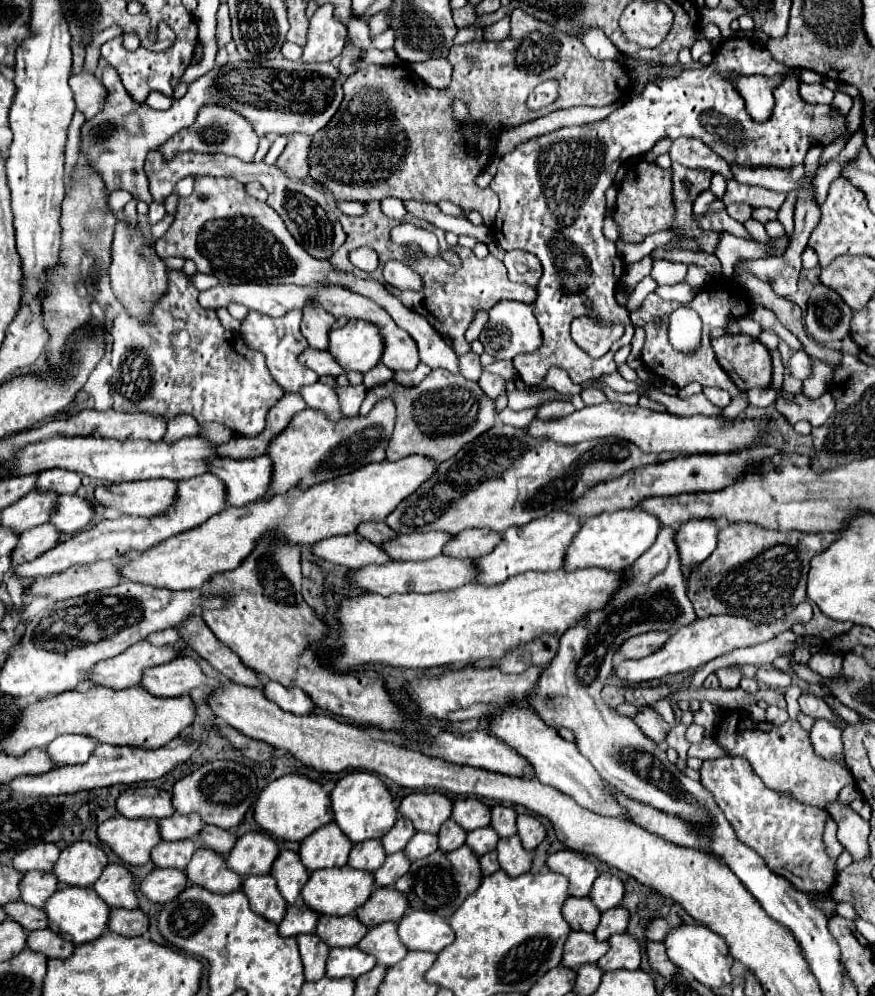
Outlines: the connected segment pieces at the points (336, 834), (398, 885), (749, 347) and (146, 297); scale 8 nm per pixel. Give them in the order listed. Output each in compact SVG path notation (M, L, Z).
M329 822L327 826L321 826L307 838L307 842L301 842L299 858L305 864L313 864L307 868L323 870L323 868L341 868L347 864L347 856L351 850L351 842L347 842L347 836L341 834L341 830L335 826L335 822Z
M461 846L453 852L437 850L427 858L413 862L409 872L395 882L395 890L399 890L407 898L409 910L433 912L447 920L463 904L463 900L479 888L479 884L479 860L475 854L471 854L469 846Z
M729 336L711 339L716 360L733 378L739 390L767 388L771 382L771 354L751 336Z
M119 220L115 226L111 258L113 262L109 266L109 274L111 274L113 292L119 298L119 302L125 306L125 310L143 324L143 320L151 316L151 308L157 304L157 300L163 294L167 294L167 288L169 288L167 268L163 260L157 254L153 254L153 248L145 244L145 238L141 236L141 232L139 230L131 232L123 220Z

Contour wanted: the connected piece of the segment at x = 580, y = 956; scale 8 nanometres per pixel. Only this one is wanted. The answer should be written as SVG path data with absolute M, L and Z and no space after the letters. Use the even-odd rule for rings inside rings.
M571 932L567 942L565 942L561 966L577 970L583 964L597 962L607 950L609 950L609 944L607 942L597 942L593 934Z

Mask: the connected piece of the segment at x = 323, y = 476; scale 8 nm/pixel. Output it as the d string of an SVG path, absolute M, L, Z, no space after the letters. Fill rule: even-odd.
M391 398L379 400L367 416L345 416L337 422L329 420L321 410L301 410L267 448L267 454L275 462L275 482L271 484L271 496L283 494L291 486L311 486L315 482L349 474L371 462L383 462L393 430L395 402Z

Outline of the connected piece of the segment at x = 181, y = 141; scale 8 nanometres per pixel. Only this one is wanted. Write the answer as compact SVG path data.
M205 106L199 112L199 118L195 120L193 126L183 128L179 134L175 134L165 144L161 144L159 150L163 152L165 158L171 158L173 154L183 150L191 150L191 152L209 152L209 154L223 152L241 158L243 162L253 162L257 146L259 146L259 138L251 130L251 124L245 122L245 118L239 118L239 114L231 114L231 110L223 110L219 106Z

